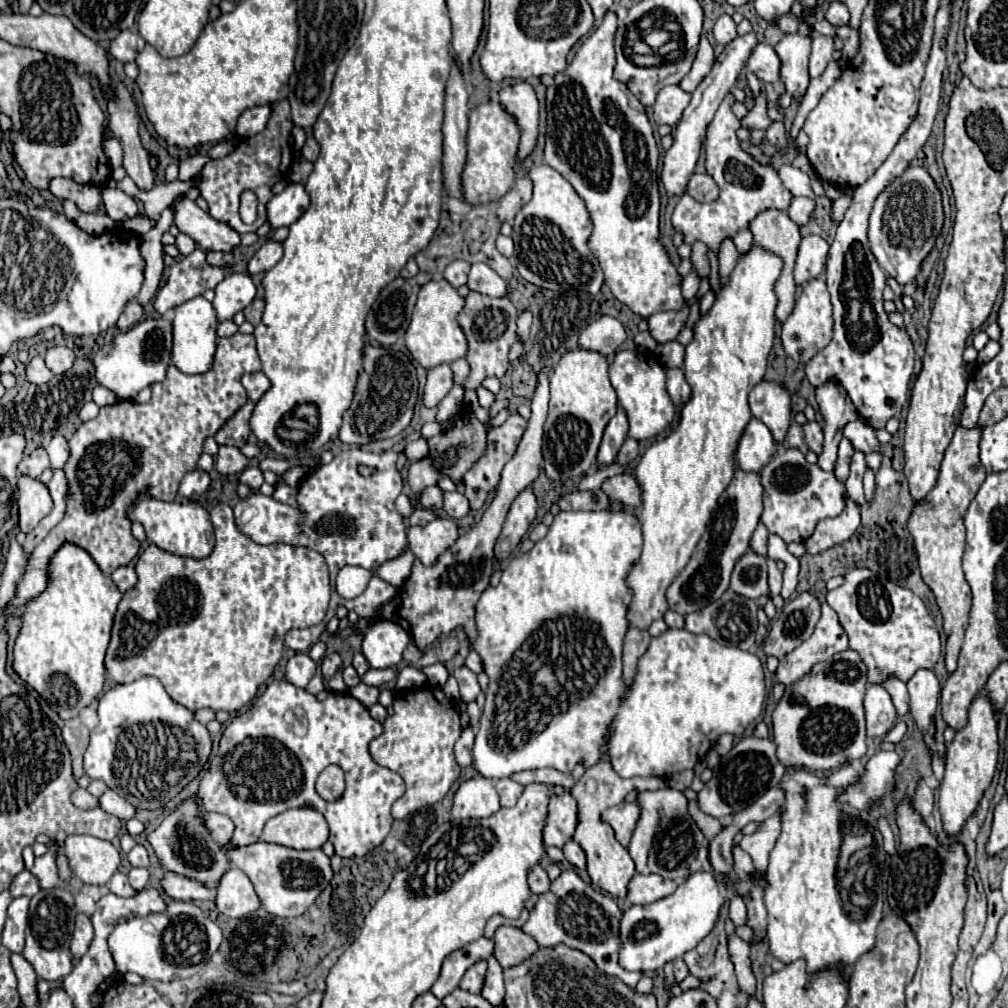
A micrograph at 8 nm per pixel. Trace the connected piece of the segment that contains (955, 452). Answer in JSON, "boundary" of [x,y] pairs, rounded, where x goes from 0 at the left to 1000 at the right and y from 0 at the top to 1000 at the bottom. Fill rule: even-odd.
{"boundary":[[[954,423],[948,425],[946,435],[937,450],[937,458],[929,482],[921,488],[921,492],[915,498],[909,498],[901,516],[901,526],[907,534],[915,573],[925,583],[933,607],[937,611],[937,627],[940,631],[938,635],[940,667],[948,665],[948,655],[954,643],[956,627],[960,621],[962,599],[964,599],[962,581],[954,567],[954,548],[958,538],[956,510],[964,494],[968,492],[972,480],[978,476],[978,466],[974,464],[970,454],[970,437],[972,437],[970,427],[958,427]]]}

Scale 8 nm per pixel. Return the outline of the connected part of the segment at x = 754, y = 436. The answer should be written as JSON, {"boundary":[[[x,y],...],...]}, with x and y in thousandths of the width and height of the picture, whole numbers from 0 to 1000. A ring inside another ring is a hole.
{"boundary":[[[746,415],[732,440],[730,458],[740,468],[754,468],[770,450],[770,446],[772,446],[772,438],[768,437],[764,425],[760,425],[756,417]]]}

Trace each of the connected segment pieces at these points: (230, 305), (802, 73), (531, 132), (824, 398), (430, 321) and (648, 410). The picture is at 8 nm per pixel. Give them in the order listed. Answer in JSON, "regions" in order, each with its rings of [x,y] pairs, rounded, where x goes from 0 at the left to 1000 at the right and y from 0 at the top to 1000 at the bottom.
{"regions":[[[[232,270],[226,272],[216,284],[214,284],[214,296],[210,300],[216,317],[228,317],[234,310],[242,308],[254,294],[254,284],[248,276],[248,272]]],[[[778,34],[778,38],[770,44],[770,54],[776,60],[774,75],[780,85],[780,91],[786,95],[794,95],[802,87],[802,56],[806,48],[806,38],[796,34]]],[[[512,81],[496,89],[496,101],[498,105],[512,117],[516,129],[518,129],[518,139],[516,139],[516,149],[514,157],[520,159],[522,153],[530,149],[530,141],[534,135],[534,97],[530,87],[524,81]]],[[[821,377],[810,385],[810,399],[817,415],[817,448],[812,452],[812,462],[825,468],[831,438],[835,437],[835,425],[839,419],[849,417],[851,409],[839,393],[839,387],[829,377]]],[[[429,278],[427,282],[419,284],[407,323],[403,327],[403,345],[421,365],[431,365],[435,361],[448,361],[450,357],[462,353],[464,337],[452,317],[458,304],[460,296],[442,278],[437,280]]],[[[615,347],[605,363],[605,379],[613,391],[613,399],[623,411],[625,433],[631,437],[641,437],[655,431],[669,415],[669,401],[665,393],[661,393],[661,371],[659,365],[647,351],[631,349],[631,347]]]]}

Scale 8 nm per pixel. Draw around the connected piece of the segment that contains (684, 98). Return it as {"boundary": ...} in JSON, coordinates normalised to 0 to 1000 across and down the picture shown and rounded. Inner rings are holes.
{"boundary":[[[659,85],[649,101],[651,123],[663,123],[663,125],[673,123],[683,101],[685,101],[685,93],[679,91],[675,85]]]}

